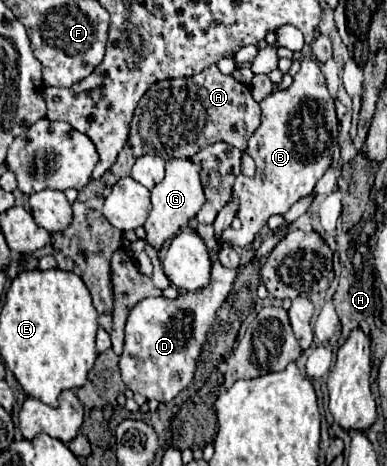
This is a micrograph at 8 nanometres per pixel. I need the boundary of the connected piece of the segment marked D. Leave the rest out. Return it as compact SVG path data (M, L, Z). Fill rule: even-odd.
M215 262L211 286L205 286L203 290L197 290L197 292L185 292L177 300L169 300L163 296L145 298L129 312L127 326L125 326L125 348L123 348L123 354L119 360L121 378L127 384L127 388L143 394L149 400L155 398L157 402L171 402L181 390L185 390L189 386L193 372L195 372L195 362L207 340L207 332L215 320L215 312L225 302L235 276L237 276L237 270L223 268L219 262Z

